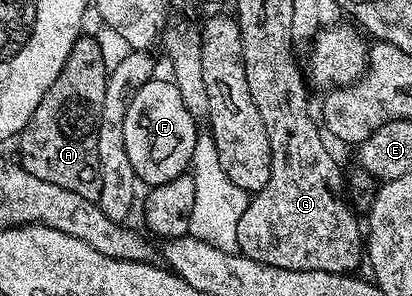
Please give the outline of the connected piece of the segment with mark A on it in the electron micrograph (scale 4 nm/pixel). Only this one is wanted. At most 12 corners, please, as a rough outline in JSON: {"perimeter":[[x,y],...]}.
{"perimeter":[[79,35],[17,136],[32,177],[97,201],[108,62]]}

